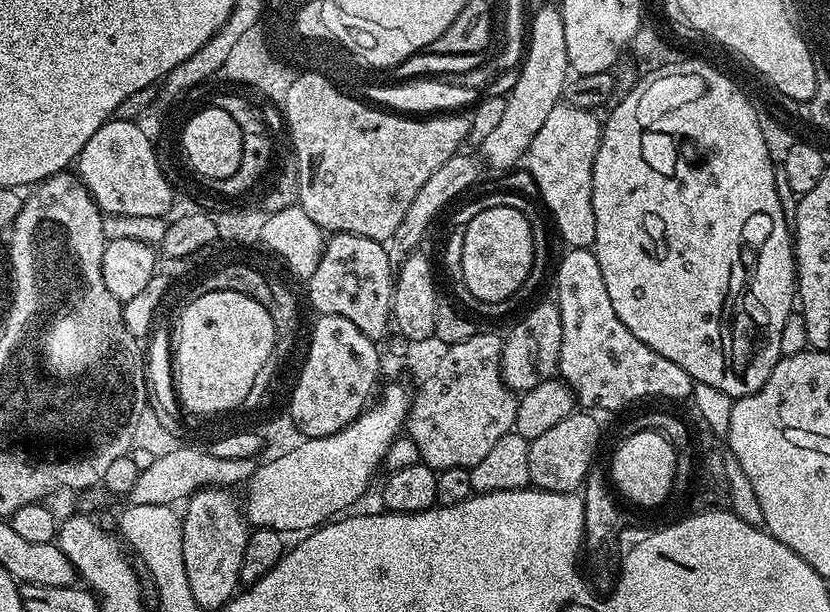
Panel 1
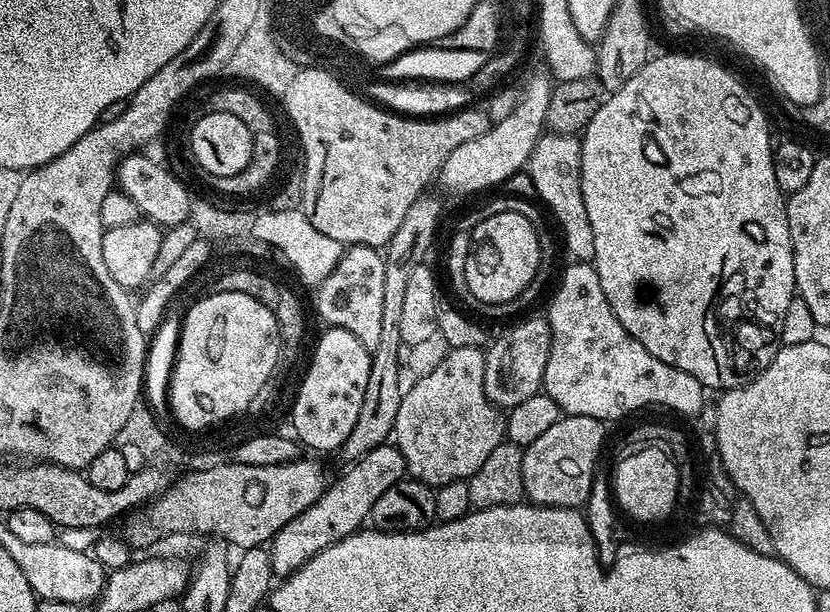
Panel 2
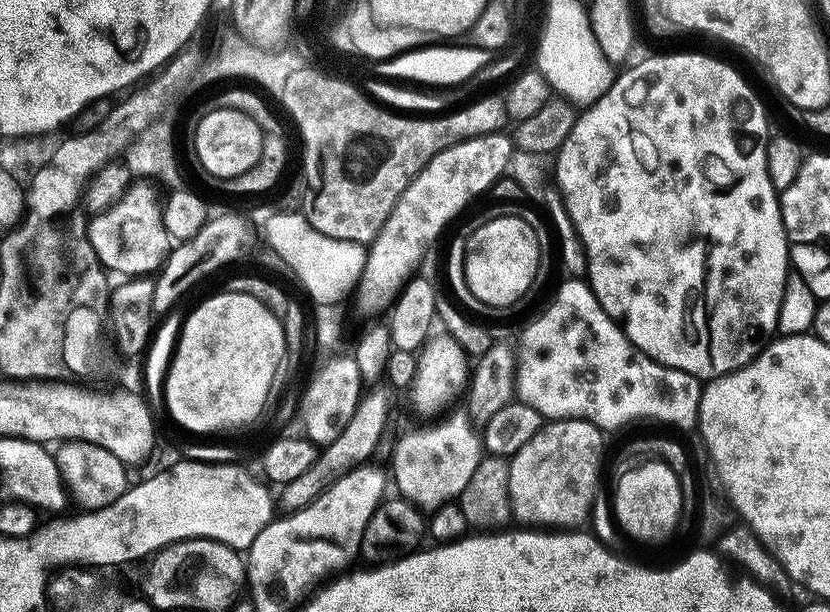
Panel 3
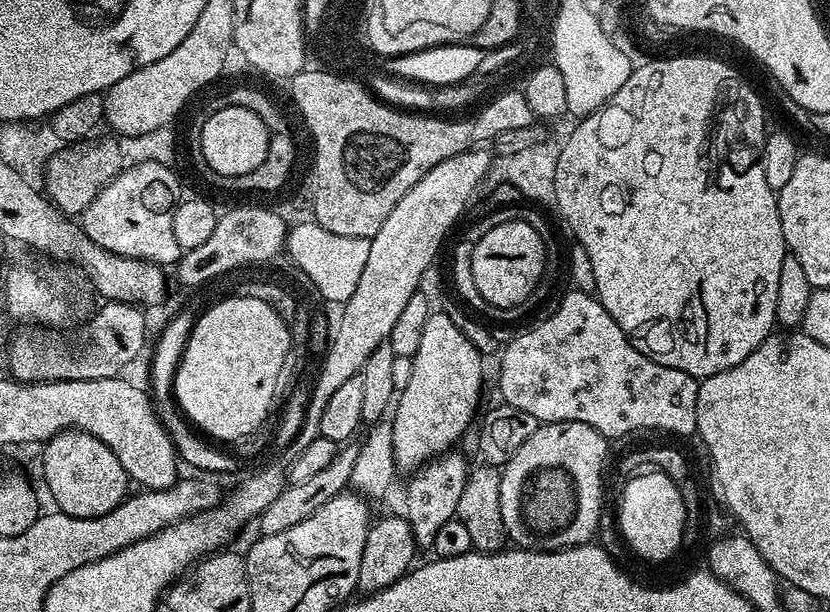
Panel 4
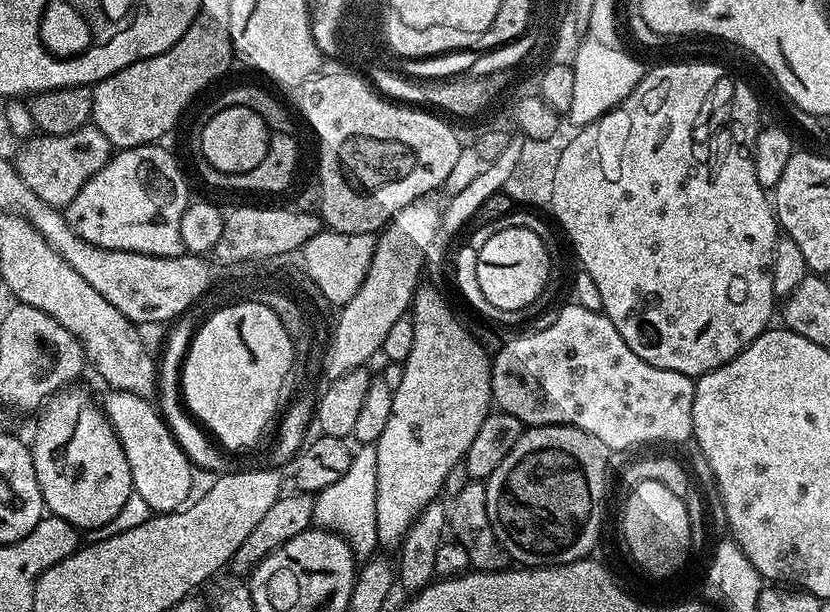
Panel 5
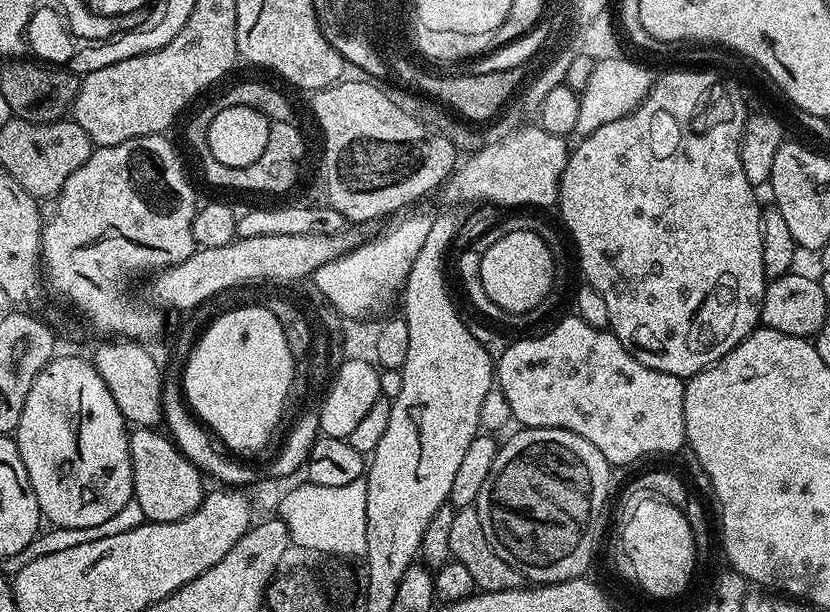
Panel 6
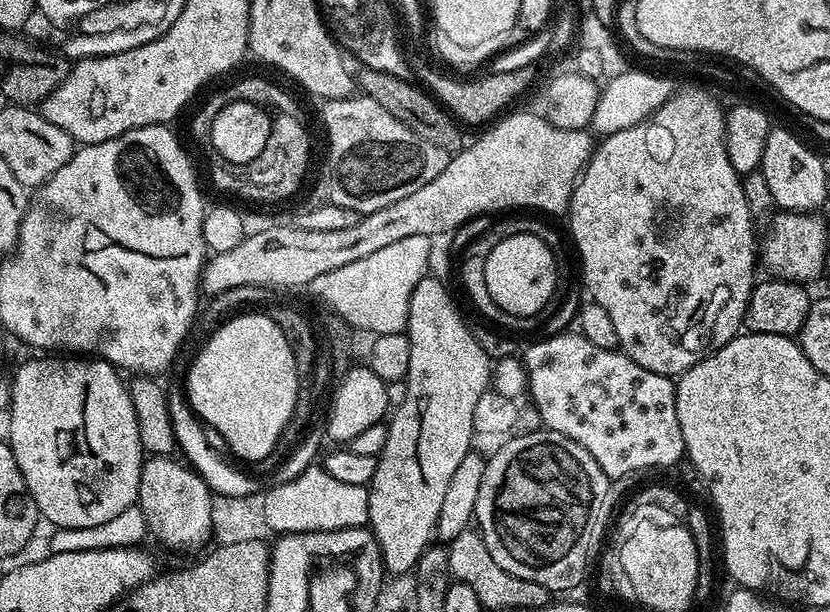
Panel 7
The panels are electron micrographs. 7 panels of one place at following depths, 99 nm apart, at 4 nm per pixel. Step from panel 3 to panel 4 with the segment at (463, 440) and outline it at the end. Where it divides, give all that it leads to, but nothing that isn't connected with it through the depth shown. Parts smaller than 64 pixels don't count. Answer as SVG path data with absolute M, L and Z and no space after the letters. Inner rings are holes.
M449 450L443 456L428 461L422 468L407 477L408 489L404 492L403 515L408 521L413 538L421 549L431 549L434 534L446 526L446 522L456 519L458 498L462 496L462 486L466 486L466 478L470 471L467 464L456 450Z

